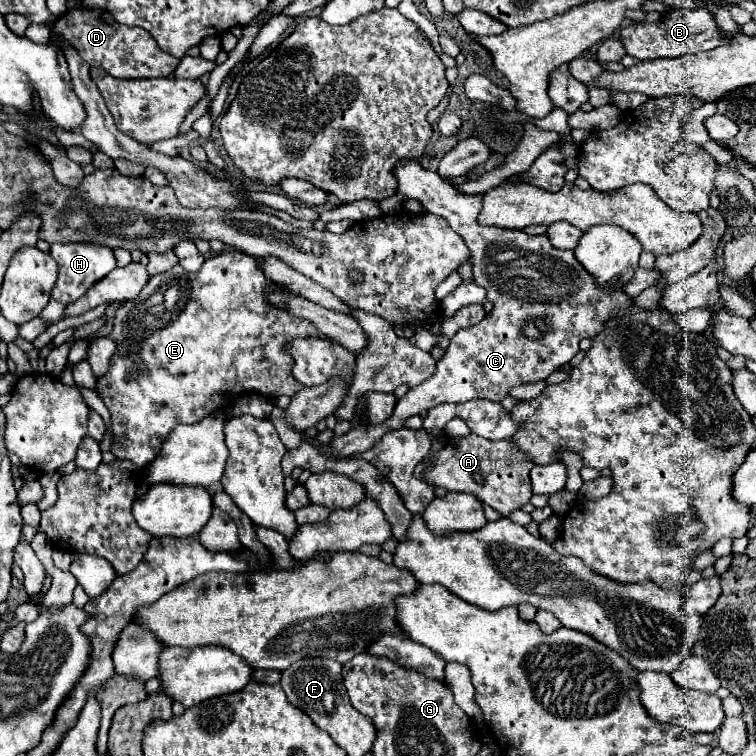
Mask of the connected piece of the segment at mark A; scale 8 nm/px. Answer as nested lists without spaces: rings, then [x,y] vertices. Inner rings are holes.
[[[480,436],[448,438],[444,448],[432,460],[432,468],[424,472],[424,480],[432,486],[444,486],[452,492],[474,494],[480,502],[492,506],[500,516],[508,516],[520,510],[532,498],[532,486],[528,472],[532,462],[524,460],[510,440],[484,440]]]

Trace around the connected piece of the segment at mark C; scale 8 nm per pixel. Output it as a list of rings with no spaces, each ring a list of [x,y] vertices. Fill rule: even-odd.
[[[404,160],[404,164],[396,164],[396,180],[398,180],[398,192],[394,196],[390,196],[379,203],[380,210],[384,214],[392,214],[399,212],[402,206],[402,200],[408,198],[416,198],[422,202],[422,206],[448,220],[450,228],[456,230],[464,242],[468,244],[470,252],[472,252],[472,268],[474,268],[474,280],[476,284],[480,284],[482,288],[486,288],[488,292],[488,300],[494,304],[494,310],[490,314],[486,314],[486,318],[480,324],[474,324],[472,328],[464,328],[460,330],[452,340],[450,346],[446,350],[446,354],[442,356],[442,360],[438,360],[436,364],[436,374],[426,380],[424,384],[418,384],[416,388],[410,388],[408,394],[396,402],[394,414],[380,426],[352,426],[346,434],[342,436],[334,436],[326,446],[318,448],[320,454],[340,460],[340,458],[348,458],[352,454],[360,454],[368,448],[374,448],[374,444],[388,432],[388,430],[398,430],[404,420],[408,416],[420,414],[428,408],[446,404],[446,402],[468,402],[474,398],[486,398],[492,402],[500,402],[502,398],[508,396],[512,386],[520,386],[520,384],[530,384],[530,382],[538,382],[538,380],[546,380],[554,370],[558,370],[562,364],[568,364],[576,354],[578,354],[578,344],[582,338],[594,338],[602,328],[604,328],[604,320],[608,320],[610,316],[616,316],[620,308],[626,308],[628,304],[632,304],[632,298],[618,288],[616,292],[610,292],[608,288],[596,288],[594,278],[580,268],[578,260],[574,258],[572,250],[558,250],[554,248],[546,236],[528,236],[522,230],[506,230],[506,228],[484,228],[476,222],[476,214],[482,208],[482,196],[466,196],[456,192],[456,188],[446,182],[430,170],[424,170],[420,166],[420,160]],[[538,316],[546,316],[550,322],[550,330],[544,332],[542,340],[530,340],[522,334],[522,322],[534,322]]]

